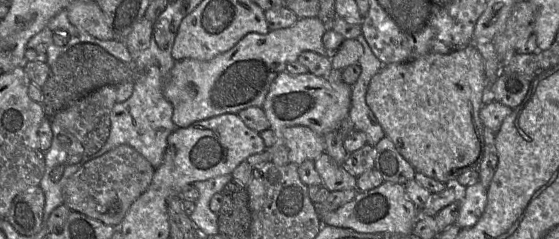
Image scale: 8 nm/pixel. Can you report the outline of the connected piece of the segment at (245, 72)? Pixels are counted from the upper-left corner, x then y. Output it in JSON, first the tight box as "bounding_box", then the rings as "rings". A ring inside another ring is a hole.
{"bounding_box":[163,17,335,128],"rings":[[[317,17],[301,18],[288,28],[269,31],[264,35],[249,33],[229,51],[217,55],[210,61],[197,59],[176,61],[163,86],[163,94],[173,106],[172,122],[177,128],[187,128],[195,122],[222,114],[237,114],[249,107],[262,108],[274,79],[280,73],[285,72],[288,64],[297,61],[303,51],[312,51],[322,56],[333,57],[335,52],[327,51],[323,45],[323,35],[328,29],[330,28]]]}

